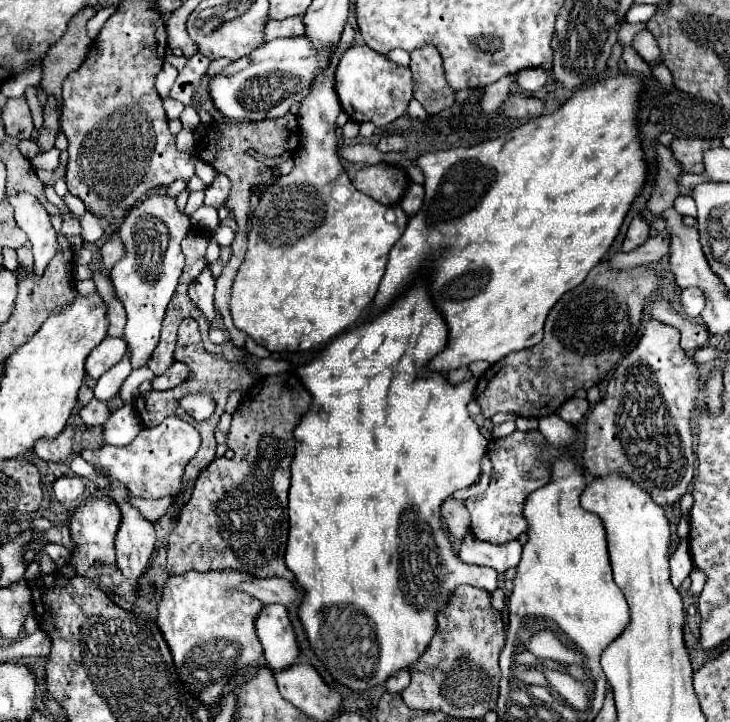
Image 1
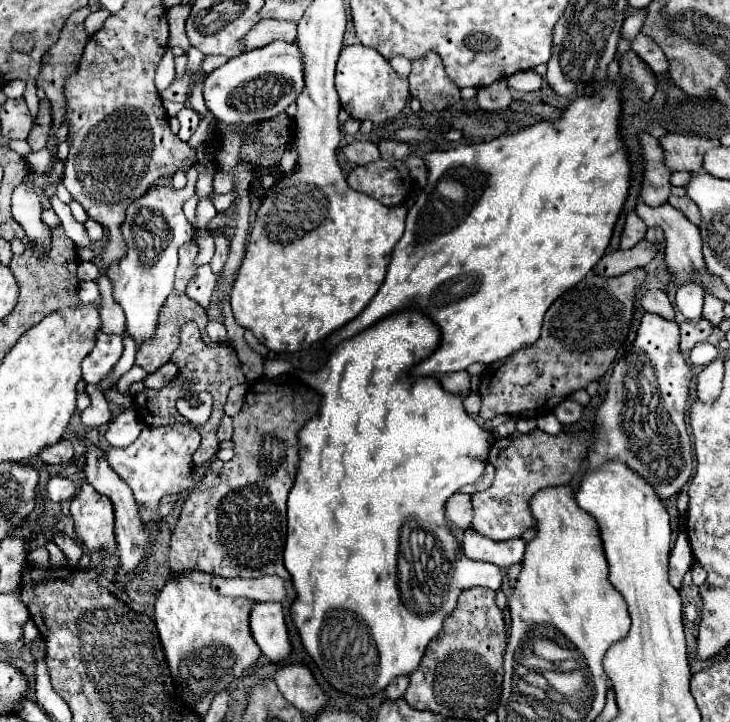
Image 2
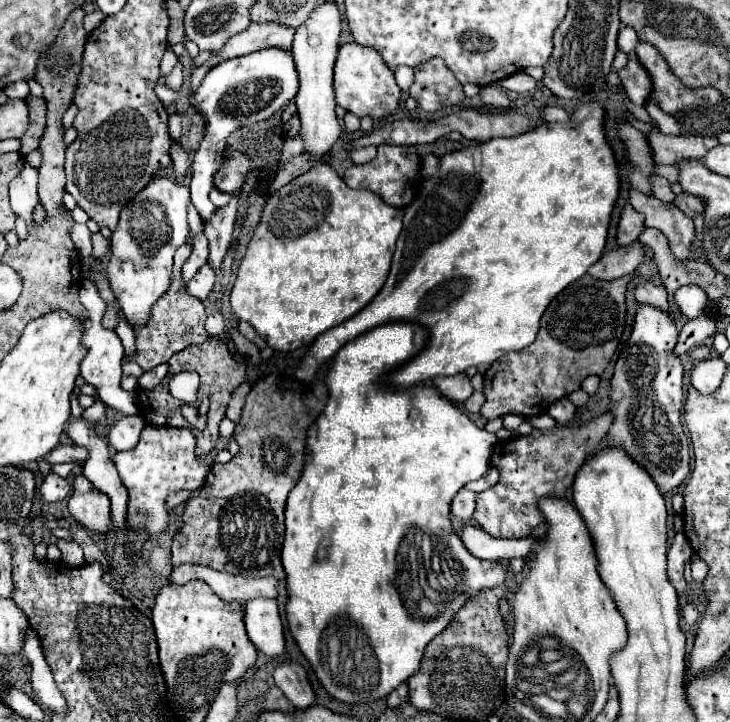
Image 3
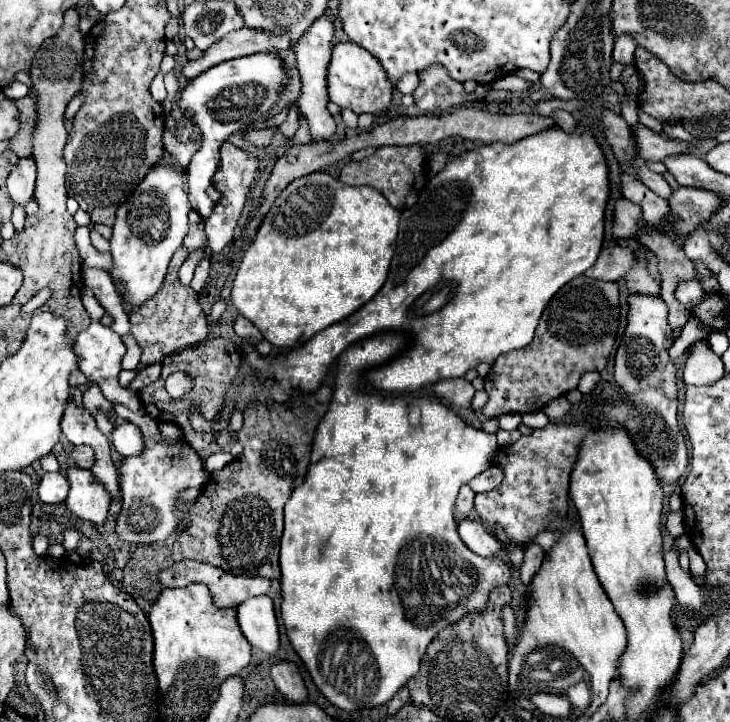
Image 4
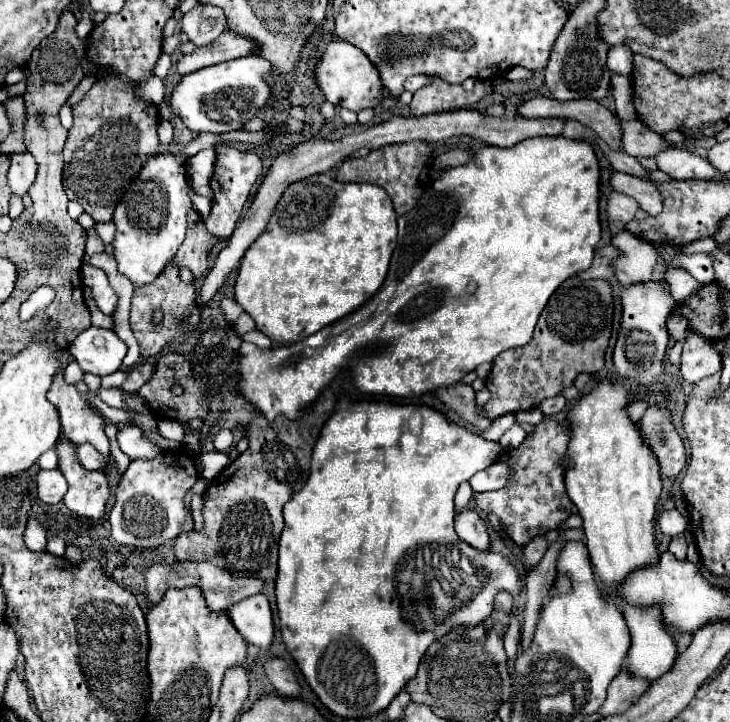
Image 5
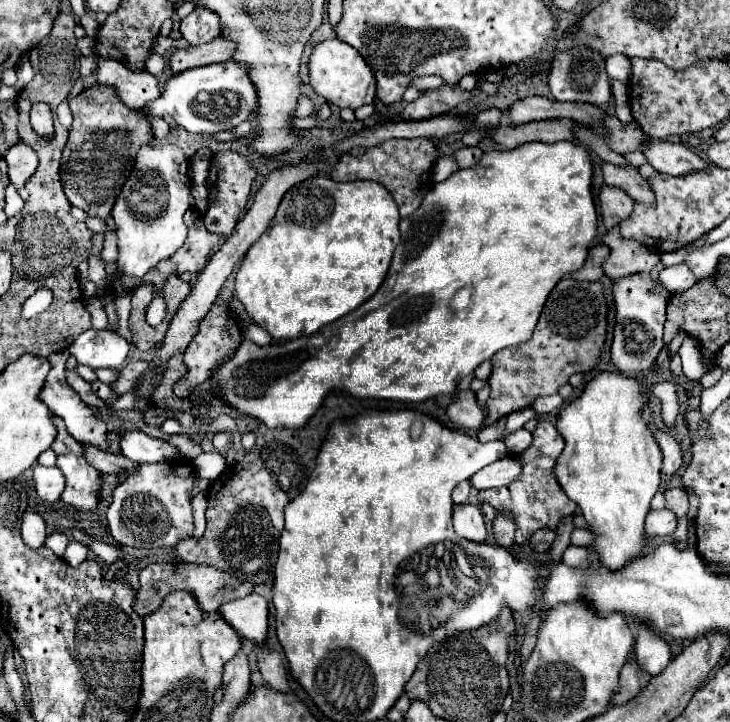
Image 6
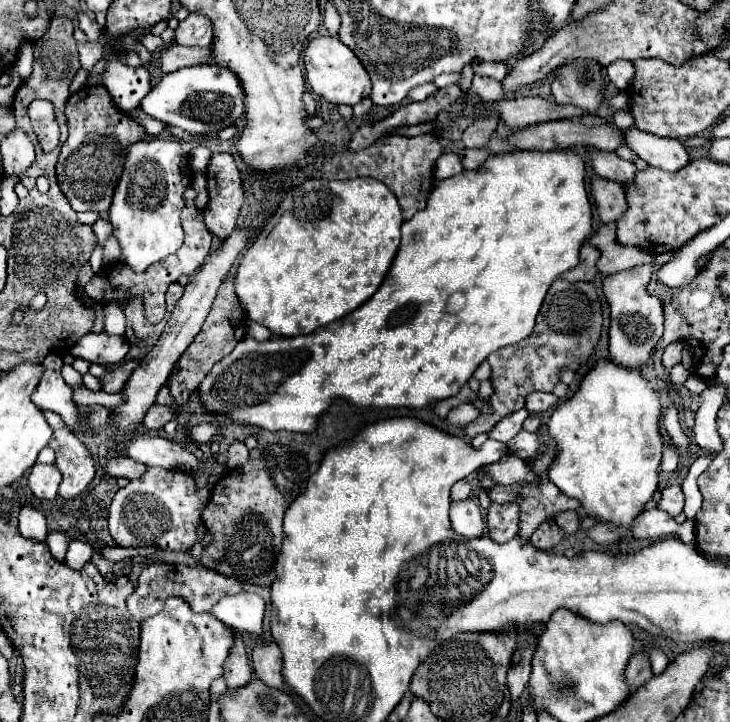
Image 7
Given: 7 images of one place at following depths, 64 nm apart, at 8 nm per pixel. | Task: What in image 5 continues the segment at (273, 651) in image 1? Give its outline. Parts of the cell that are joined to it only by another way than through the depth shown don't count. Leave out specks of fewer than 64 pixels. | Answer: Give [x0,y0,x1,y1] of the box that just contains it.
[226,594,274,648]

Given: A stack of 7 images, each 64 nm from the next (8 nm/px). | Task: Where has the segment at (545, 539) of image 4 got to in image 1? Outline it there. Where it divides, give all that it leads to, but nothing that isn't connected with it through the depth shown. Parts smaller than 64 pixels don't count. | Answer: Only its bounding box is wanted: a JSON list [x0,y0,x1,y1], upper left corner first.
[458,534,522,572]

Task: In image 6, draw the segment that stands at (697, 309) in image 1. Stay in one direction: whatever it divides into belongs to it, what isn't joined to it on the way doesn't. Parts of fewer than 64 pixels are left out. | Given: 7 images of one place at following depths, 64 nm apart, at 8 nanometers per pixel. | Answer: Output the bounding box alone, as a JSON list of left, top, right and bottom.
[658,264,696,294]

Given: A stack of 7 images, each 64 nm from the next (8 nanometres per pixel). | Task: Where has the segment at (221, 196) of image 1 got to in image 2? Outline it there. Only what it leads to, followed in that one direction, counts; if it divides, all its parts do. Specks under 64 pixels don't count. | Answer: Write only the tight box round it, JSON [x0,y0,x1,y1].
[214,170,234,194]

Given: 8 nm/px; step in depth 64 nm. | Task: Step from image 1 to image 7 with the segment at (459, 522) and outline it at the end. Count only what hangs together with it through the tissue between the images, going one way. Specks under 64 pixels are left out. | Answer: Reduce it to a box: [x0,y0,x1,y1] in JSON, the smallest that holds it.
[452,480,472,500]

